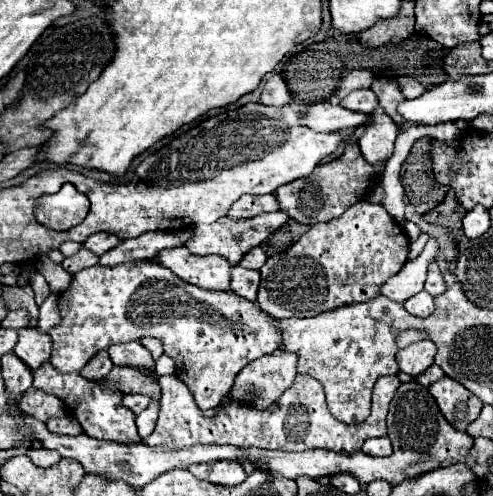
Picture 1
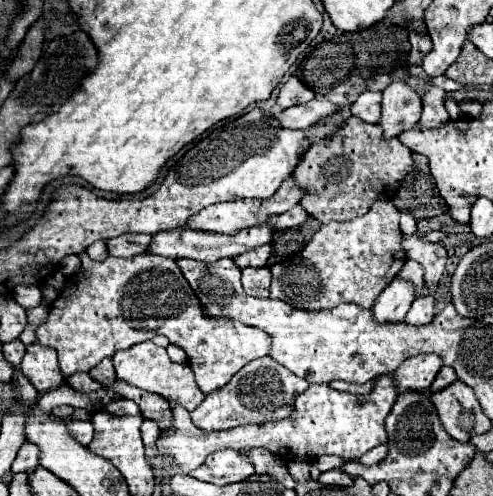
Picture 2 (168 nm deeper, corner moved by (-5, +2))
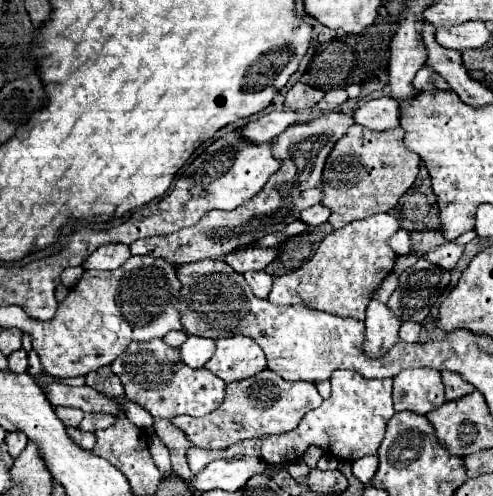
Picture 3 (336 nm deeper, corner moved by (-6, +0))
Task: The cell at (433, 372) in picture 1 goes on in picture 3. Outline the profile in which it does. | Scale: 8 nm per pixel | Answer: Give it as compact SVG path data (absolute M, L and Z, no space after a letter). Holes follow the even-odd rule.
M443 370L441 372L443 376L443 384L445 384L445 398L447 400L457 400L469 392L473 392L475 388L471 388L471 384L467 384L457 372L449 372L449 370Z

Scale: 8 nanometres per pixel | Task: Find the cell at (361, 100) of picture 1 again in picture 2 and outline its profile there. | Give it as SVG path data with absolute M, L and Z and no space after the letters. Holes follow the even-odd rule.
M366 90L352 104L352 116L360 118L362 122L368 122L368 124L378 124L380 122L380 102L382 102L382 92Z

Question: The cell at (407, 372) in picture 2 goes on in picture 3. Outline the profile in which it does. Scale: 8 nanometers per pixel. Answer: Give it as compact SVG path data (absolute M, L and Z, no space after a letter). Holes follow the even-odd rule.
M407 368L393 378L395 410L427 414L445 402L441 374L433 368Z

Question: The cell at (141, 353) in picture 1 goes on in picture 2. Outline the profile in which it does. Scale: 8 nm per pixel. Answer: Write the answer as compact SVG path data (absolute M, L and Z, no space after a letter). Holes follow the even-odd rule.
M150 340L142 342L142 344L134 344L132 348L114 354L112 362L114 362L114 368L116 368L118 380L124 380L124 382L128 382L132 386L138 386L138 388L142 388L146 392L160 394L168 402L178 402L188 412L198 408L202 404L202 400L206 398L202 394L202 390L198 390L198 384L194 380L194 372L190 370L190 366L188 364L174 364L168 358L166 348L160 348Z

